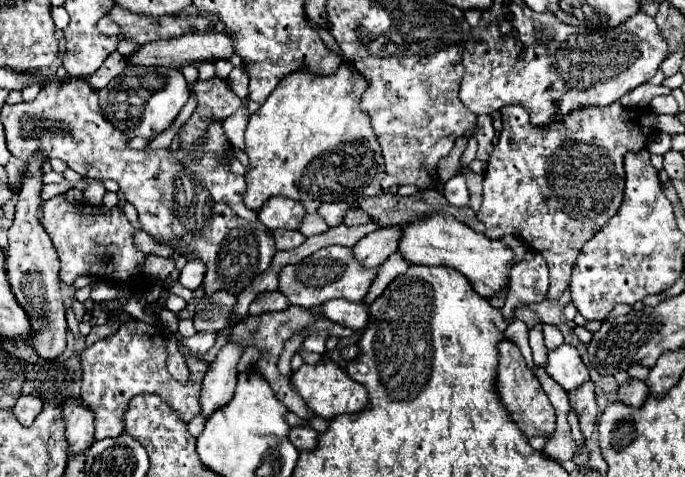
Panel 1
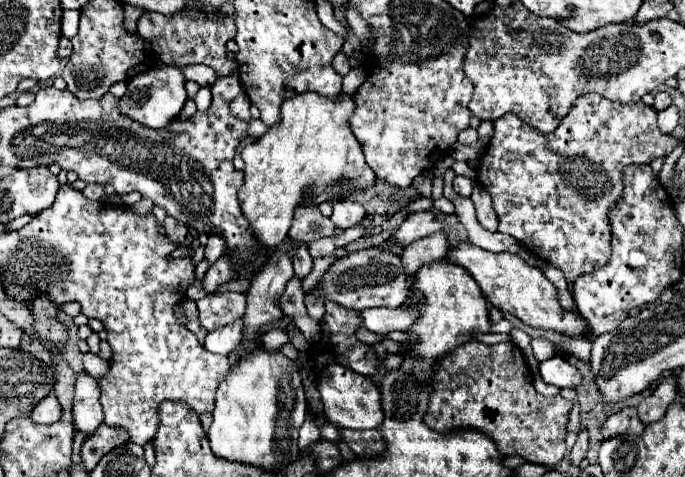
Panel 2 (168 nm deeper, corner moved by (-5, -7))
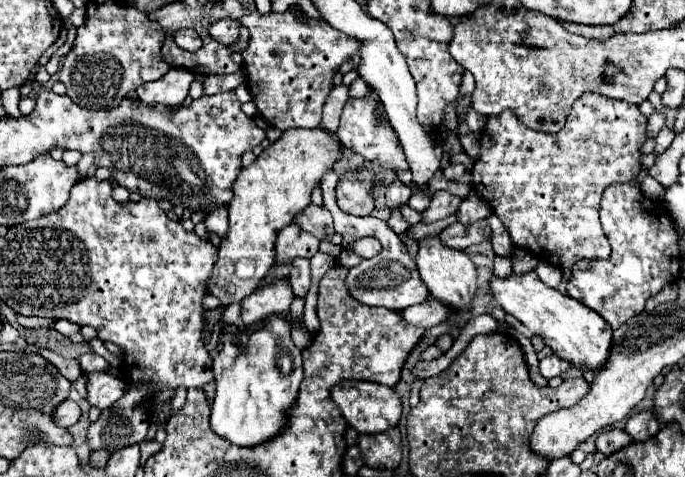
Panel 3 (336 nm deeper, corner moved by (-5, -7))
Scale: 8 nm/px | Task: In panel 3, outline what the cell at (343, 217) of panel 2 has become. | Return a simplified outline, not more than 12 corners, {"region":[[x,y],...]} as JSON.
{"region":[[368,169],[340,175],[338,207],[356,217],[374,209]]}

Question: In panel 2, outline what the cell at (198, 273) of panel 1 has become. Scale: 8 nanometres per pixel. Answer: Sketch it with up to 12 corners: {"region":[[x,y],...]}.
{"region":[[210,235],[204,259],[212,267],[224,253],[224,241]]}

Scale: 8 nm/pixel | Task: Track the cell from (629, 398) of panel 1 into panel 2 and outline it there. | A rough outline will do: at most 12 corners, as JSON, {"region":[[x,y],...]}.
{"region":[[634,407],[612,413],[602,425],[604,439],[642,435]]}

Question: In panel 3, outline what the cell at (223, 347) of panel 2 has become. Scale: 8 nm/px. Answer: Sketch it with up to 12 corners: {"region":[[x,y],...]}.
{"region":[[286,277],[242,301],[244,325],[288,313],[294,293]]}

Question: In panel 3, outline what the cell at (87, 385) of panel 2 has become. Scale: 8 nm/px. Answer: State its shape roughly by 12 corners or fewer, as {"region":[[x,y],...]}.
{"region":[[110,373],[86,375],[88,403],[100,409],[124,395]]}

